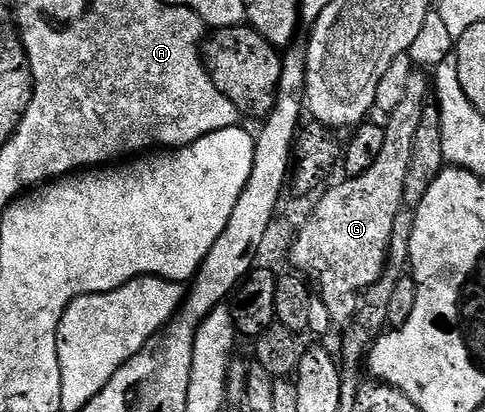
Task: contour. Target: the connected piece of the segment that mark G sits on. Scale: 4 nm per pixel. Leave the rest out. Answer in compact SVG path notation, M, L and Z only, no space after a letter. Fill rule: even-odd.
M414 69L407 80L407 93L403 101L384 120L385 140L379 158L367 173L354 179L346 178L342 187L330 186L325 196L317 203L317 208L309 215L309 220L301 227L301 232L293 239L293 248L289 251L289 259L296 270L310 284L317 283L319 297L327 305L330 320L334 324L349 323L358 318L363 306L363 296L371 290L385 274L389 261L391 233L395 229L395 221L403 213L405 207L405 186L407 185L407 169L411 169L411 153L415 146L415 133L423 121L423 109L431 103L431 79Z

